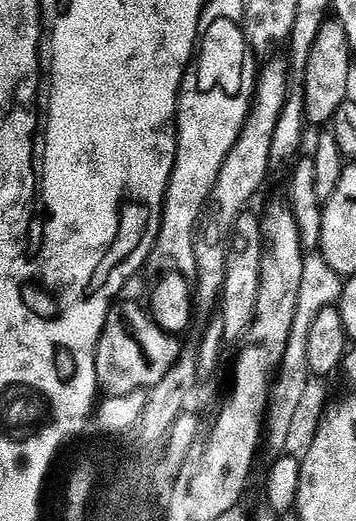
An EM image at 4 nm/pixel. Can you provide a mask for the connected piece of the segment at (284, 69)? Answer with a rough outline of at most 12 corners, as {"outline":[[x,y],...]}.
{"outline":[[281,57],[258,72],[245,127],[196,230],[196,306],[218,304],[238,217],[264,185],[290,93]]}

